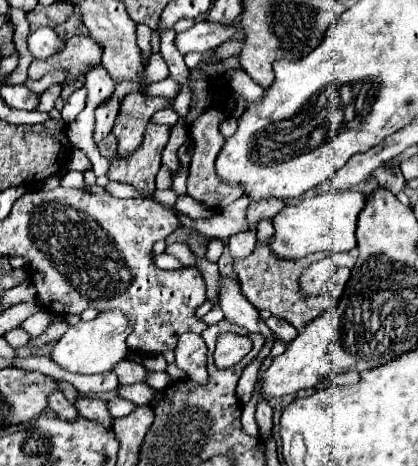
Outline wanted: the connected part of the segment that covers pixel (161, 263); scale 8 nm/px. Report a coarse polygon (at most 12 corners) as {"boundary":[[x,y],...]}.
{"boundary":[[166,252],[154,256],[154,264],[164,270],[182,268],[174,256]]}

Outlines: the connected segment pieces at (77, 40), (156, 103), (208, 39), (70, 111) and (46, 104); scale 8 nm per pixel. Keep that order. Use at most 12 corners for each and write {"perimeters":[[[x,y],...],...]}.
{"perimeters":[[[72,36],[54,56],[34,58],[28,78],[64,70],[74,80],[94,62],[100,46],[90,36]],[[125,96],[112,128],[118,152],[132,156],[142,146],[148,118],[170,98]],[[196,22],[176,34],[176,48],[204,52],[236,34],[234,22]],[[78,88],[62,108],[62,120],[72,124],[84,109],[86,90]],[[60,84],[50,86],[38,104],[38,112],[50,112],[60,98]]]}

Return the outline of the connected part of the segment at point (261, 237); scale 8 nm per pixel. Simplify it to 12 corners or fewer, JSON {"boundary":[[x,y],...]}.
{"boundary":[[263,219],[257,226],[257,244],[274,233],[273,221]]}

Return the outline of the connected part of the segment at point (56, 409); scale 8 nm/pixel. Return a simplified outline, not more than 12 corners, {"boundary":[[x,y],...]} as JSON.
{"boundary":[[62,392],[50,396],[50,408],[60,420],[76,420],[80,414]]}

